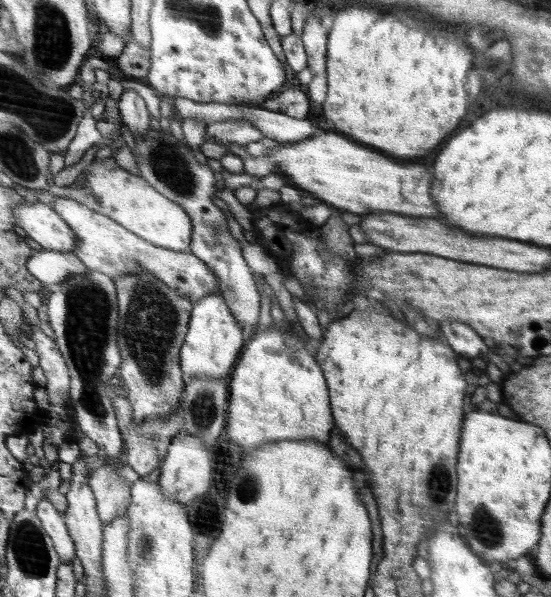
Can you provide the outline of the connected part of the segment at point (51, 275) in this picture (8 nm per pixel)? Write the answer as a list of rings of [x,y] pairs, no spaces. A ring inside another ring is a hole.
[[[43,248],[29,260],[29,269],[46,286],[64,283],[73,275],[86,275],[90,267],[75,251]]]

